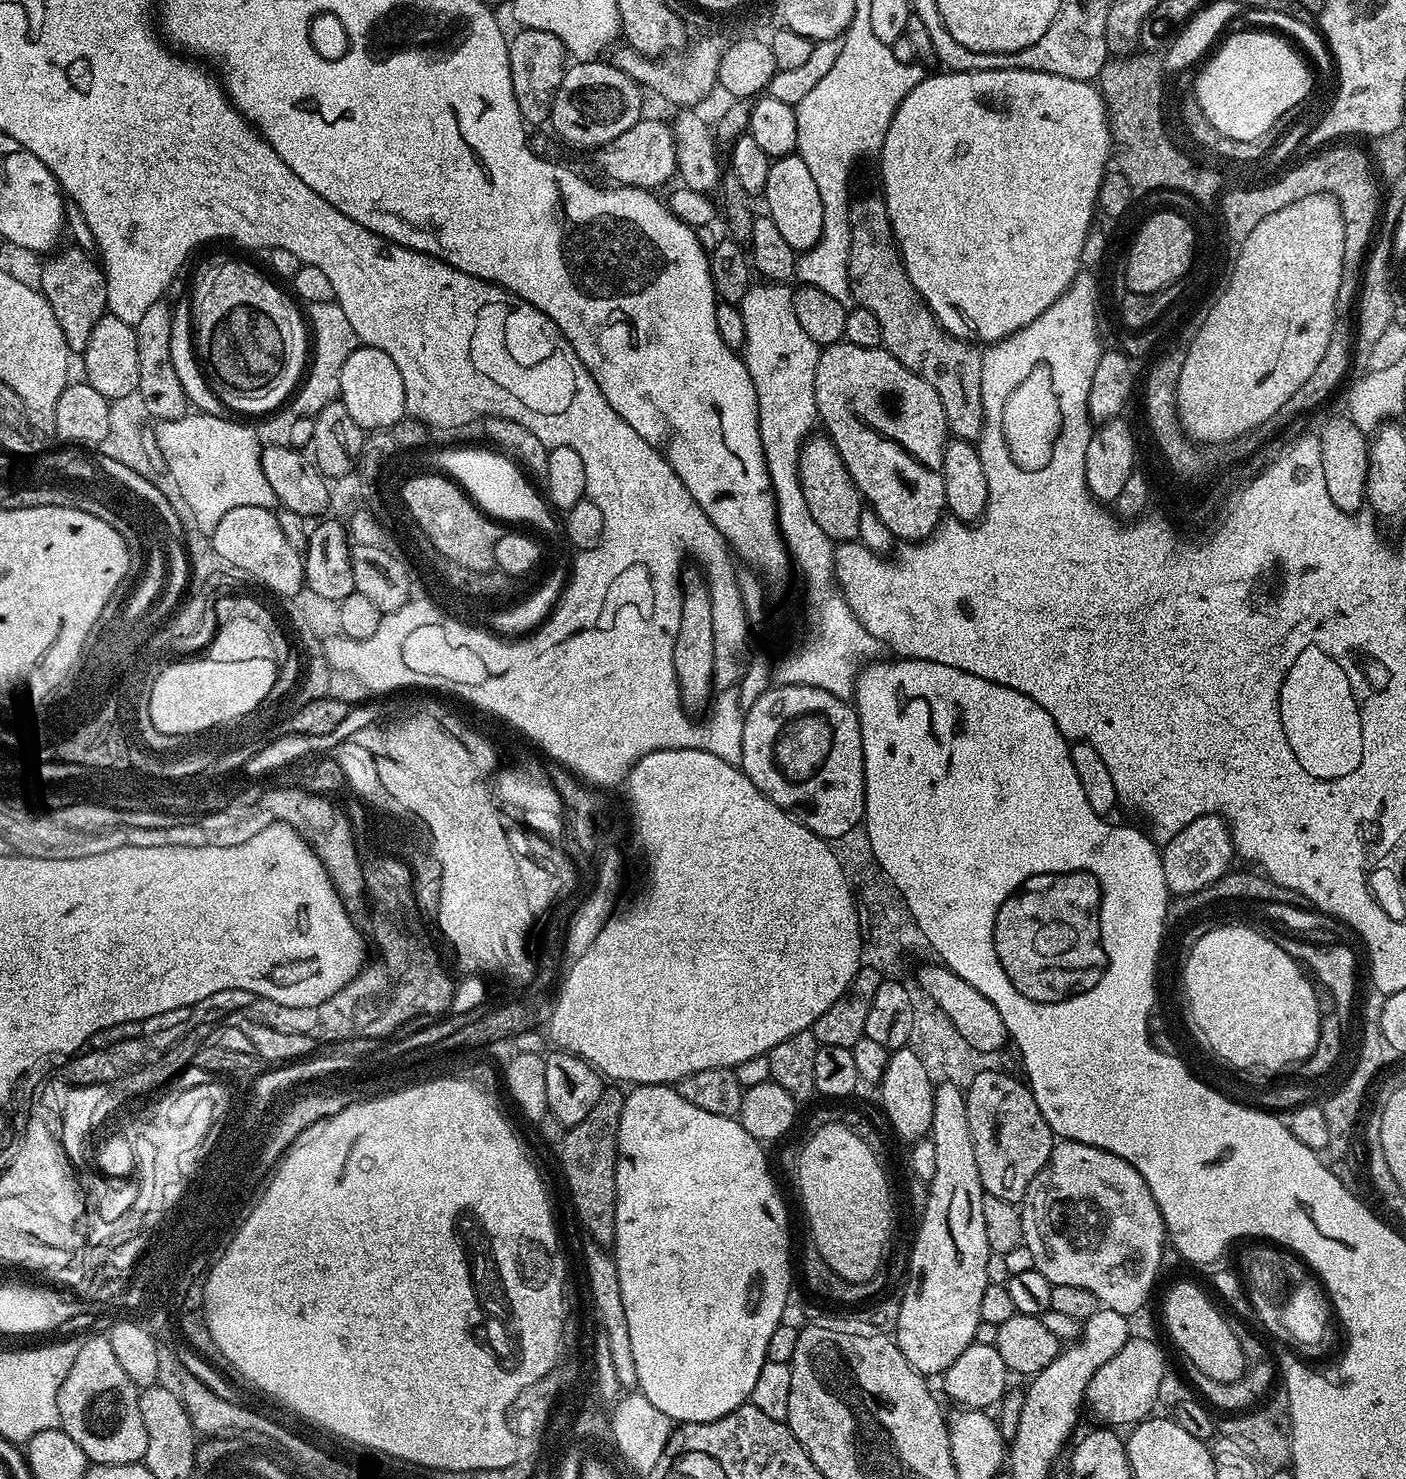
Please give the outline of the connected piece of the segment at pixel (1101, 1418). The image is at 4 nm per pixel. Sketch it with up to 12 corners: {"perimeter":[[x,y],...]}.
{"perimeter":[[1129,1337],[1087,1384],[1095,1423],[1125,1428],[1148,1418],[1166,1358]]}

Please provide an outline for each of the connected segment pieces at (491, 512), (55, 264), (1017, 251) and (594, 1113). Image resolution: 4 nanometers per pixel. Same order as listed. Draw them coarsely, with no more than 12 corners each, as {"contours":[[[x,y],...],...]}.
{"contours":[[[444,448],[428,458],[488,516],[550,534],[547,499],[505,453]],[[81,248],[45,259],[38,287],[69,353],[108,312],[104,270]],[[940,70],[878,153],[910,282],[1042,314],[1081,271],[1095,83]],[[605,1087],[558,1147],[580,1224],[616,1239],[625,1089]]]}

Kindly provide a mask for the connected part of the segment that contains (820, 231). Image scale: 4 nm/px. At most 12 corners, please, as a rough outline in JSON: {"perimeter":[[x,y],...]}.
{"perimeter":[[798,154],[773,159],[762,199],[798,254],[826,233],[826,205]]}

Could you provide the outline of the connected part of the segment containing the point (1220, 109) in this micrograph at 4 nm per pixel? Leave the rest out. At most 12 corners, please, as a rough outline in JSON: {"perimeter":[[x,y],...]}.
{"perimeter":[[1272,30],[1236,32],[1199,69],[1202,111],[1259,141],[1312,88]]}

